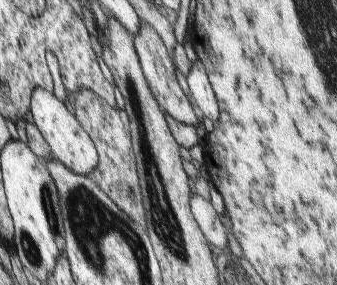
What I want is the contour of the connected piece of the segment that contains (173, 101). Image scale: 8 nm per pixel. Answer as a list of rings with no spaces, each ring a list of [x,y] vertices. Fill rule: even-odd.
[[[141,21],[138,24],[137,33],[133,35],[132,40],[142,74],[144,74],[146,84],[148,84],[148,90],[152,92],[154,100],[158,102],[158,108],[160,108],[163,114],[172,116],[176,122],[181,122],[182,124],[186,124],[186,126],[194,126],[194,128],[196,128],[200,120],[194,116],[192,106],[188,104],[186,96],[182,94],[180,86],[176,84],[174,68],[172,68],[172,62],[170,62],[170,52],[167,50],[163,39],[156,34],[156,30],[154,30],[150,24]]]

